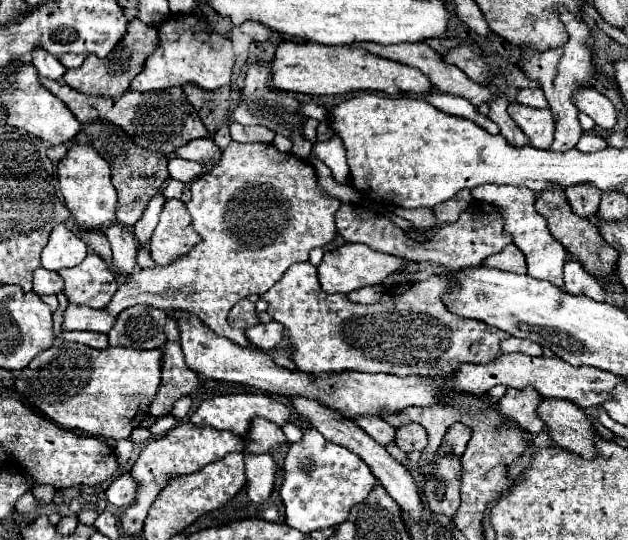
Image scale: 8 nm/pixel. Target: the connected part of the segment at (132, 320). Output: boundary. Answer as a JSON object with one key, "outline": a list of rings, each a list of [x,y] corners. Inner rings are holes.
{"outline":[[[134,306],[132,310],[124,310],[108,332],[110,346],[130,346],[136,350],[162,348],[166,344],[166,318],[166,312],[156,308],[142,310],[142,306]]]}

